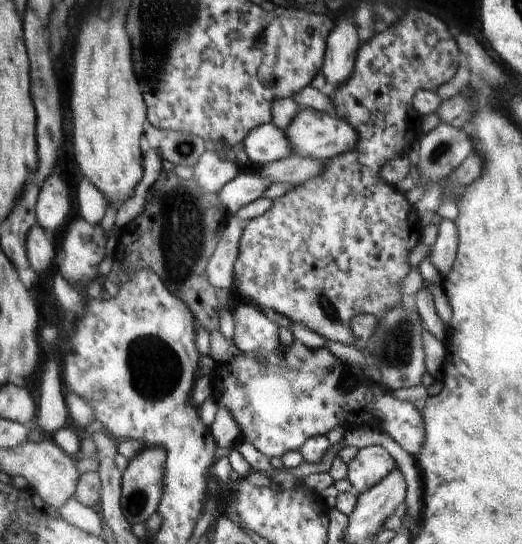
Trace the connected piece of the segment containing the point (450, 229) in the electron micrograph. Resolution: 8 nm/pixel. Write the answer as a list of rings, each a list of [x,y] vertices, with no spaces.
[[[442,218],[438,225],[438,236],[431,247],[429,259],[443,279],[452,269],[457,254],[457,229],[453,221]]]

